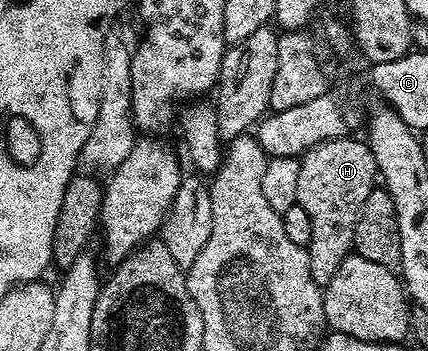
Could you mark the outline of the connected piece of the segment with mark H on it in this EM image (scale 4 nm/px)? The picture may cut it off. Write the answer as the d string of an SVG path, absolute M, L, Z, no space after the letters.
M342 137L329 139L309 148L300 156L297 206L311 217L311 241L307 248L311 277L320 288L335 277L339 265L353 251L353 230L363 201L375 190L378 178L375 157L371 157L368 142Z

